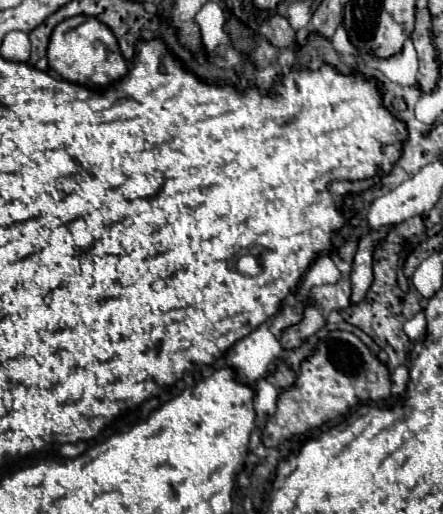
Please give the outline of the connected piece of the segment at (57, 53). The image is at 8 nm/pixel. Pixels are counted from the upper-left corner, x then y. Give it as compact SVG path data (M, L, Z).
M70 17L68 21L62 21L60 25L56 25L48 43L48 65L62 79L80 83L92 89L108 87L110 83L118 81L128 73L128 67L118 49L116 37L104 23L96 21L94 17Z

